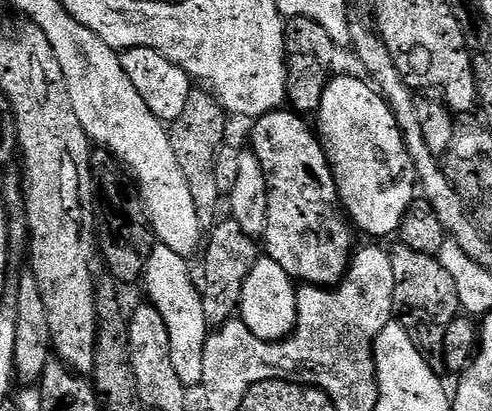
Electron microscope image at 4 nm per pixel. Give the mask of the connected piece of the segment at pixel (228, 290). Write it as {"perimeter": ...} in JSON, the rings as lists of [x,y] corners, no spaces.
{"perimeter":[[[225,217],[210,235],[208,232],[207,242],[203,247],[204,255],[205,284],[202,282],[199,290],[205,320],[210,328],[216,329],[230,322],[238,314],[243,297],[243,283],[247,281],[247,275],[251,273],[259,258],[259,243],[254,236],[243,233],[243,229],[239,229],[232,217]]]}

